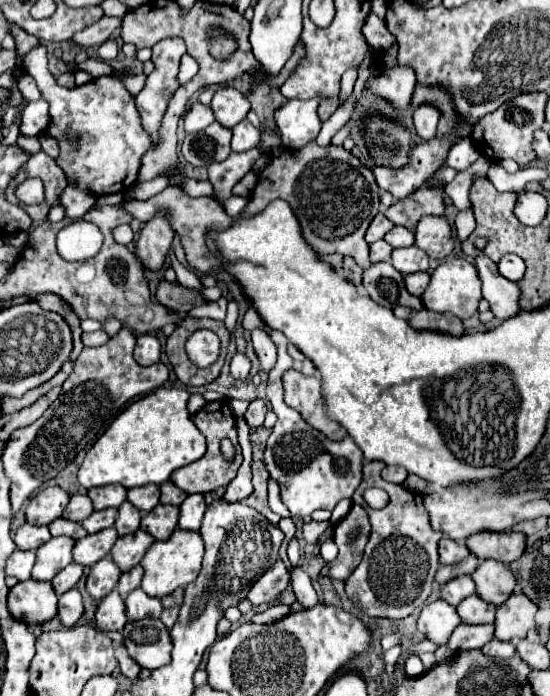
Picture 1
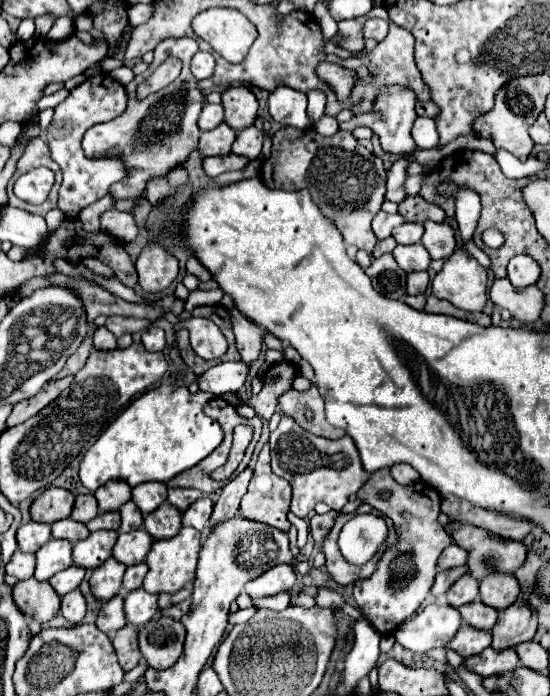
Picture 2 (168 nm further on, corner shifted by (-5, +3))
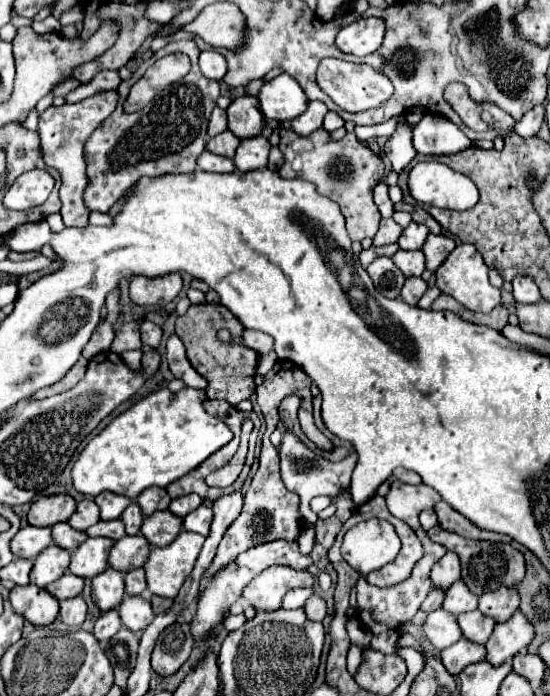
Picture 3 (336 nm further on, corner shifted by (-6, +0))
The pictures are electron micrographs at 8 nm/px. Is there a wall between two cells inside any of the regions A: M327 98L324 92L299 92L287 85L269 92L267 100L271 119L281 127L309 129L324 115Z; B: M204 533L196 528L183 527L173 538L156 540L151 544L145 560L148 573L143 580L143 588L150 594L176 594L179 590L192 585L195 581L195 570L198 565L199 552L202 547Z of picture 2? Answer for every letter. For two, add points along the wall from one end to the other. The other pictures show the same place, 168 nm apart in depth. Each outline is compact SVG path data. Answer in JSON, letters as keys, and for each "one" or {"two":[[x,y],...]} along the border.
{"A":{"two":[[307,93],[306,112],[308,118],[313,122]]},"B":"one"}

